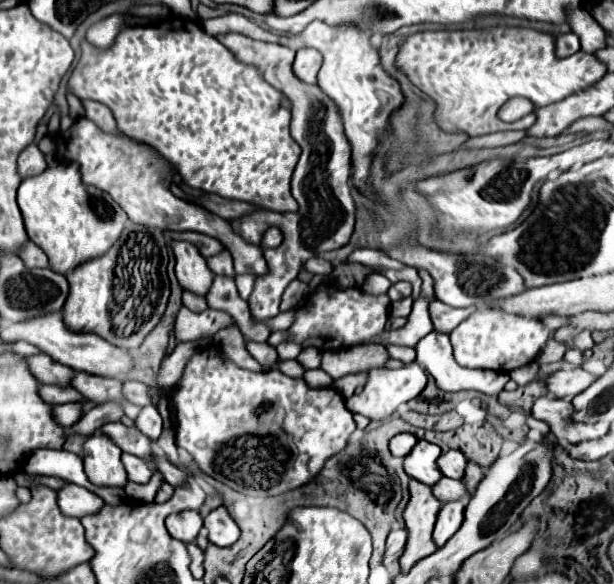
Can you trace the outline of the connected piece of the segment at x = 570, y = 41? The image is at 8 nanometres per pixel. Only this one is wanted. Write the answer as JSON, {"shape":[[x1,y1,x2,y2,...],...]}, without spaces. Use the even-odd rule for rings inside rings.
{"shape":[[573,31,555,35,555,53,557,53,559,57,569,57,569,55,576,53,580,49,581,45,579,48,579,37,575,35]]}

